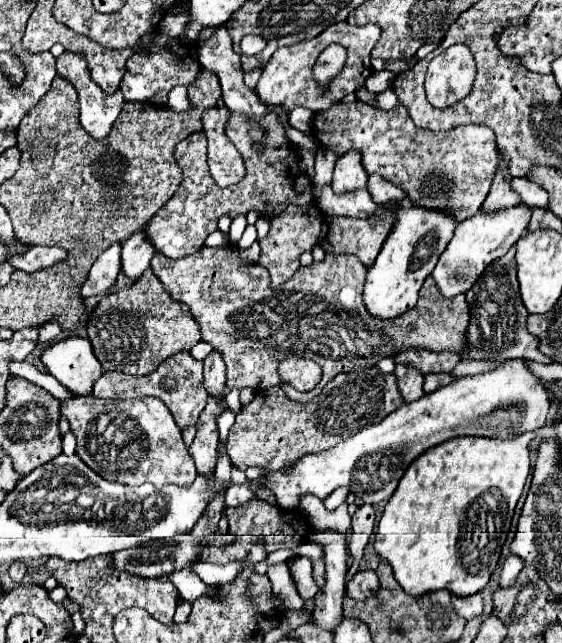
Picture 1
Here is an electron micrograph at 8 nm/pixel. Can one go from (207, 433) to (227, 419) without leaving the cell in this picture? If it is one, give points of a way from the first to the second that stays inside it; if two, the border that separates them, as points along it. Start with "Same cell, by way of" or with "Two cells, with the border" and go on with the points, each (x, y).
Two cells, with the border (219, 456), (217, 454), (219, 429), (216, 424), (216, 418), (223, 414), (227, 408)

